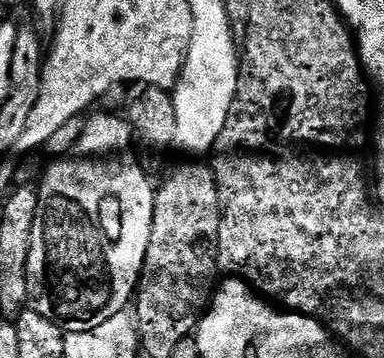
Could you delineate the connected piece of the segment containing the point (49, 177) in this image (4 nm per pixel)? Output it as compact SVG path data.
M94 112L90 121L84 122L80 148L93 153L93 157L73 157L66 155L52 162L53 166L46 168L40 174L37 191L37 210L35 211L35 223L31 231L31 247L29 248L29 262L27 263L27 275L29 276L29 299L31 308L39 315L55 322L68 333L90 333L106 323L113 315L126 312L125 304L134 300L137 286L141 280L141 268L147 255L147 247L151 243L151 227L153 226L153 199L155 196L155 185L149 182L149 177L137 166L138 158L135 156L135 138L128 120L116 117L113 113Z

